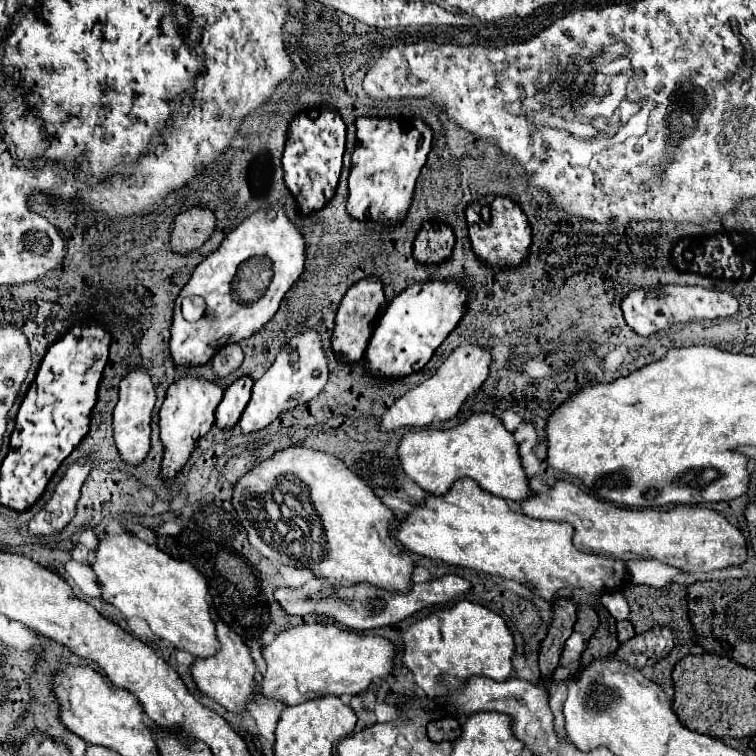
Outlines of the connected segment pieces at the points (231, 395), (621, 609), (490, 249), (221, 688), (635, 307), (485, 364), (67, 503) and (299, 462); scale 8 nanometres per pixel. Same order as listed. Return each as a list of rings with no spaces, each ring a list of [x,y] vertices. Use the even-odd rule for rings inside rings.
[[[240,376],[238,380],[234,380],[226,392],[224,392],[224,398],[218,406],[218,412],[216,412],[216,424],[220,428],[232,428],[238,424],[248,400],[250,400],[250,394],[252,394],[252,378],[250,376]]]
[[[604,592],[600,596],[600,602],[604,604],[604,608],[614,616],[614,620],[628,620],[630,608],[626,604],[626,598],[622,592]]]
[[[482,196],[466,208],[466,220],[470,226],[470,242],[480,260],[490,266],[510,268],[522,262],[532,242],[532,232],[526,214],[508,196]]]
[[[222,618],[216,620],[216,636],[218,636],[220,650],[214,656],[208,656],[208,658],[194,658],[194,664],[190,666],[192,678],[206,696],[214,698],[226,710],[242,712],[246,702],[252,700],[252,696],[254,696],[256,668],[254,668],[254,660],[250,656],[250,648],[244,644],[244,640],[234,630],[230,630],[222,622]]]
[[[676,284],[632,290],[626,294],[620,306],[626,324],[640,336],[650,336],[658,330],[670,328],[676,322],[688,322],[696,318],[724,318],[738,312],[738,300],[728,292],[700,288],[700,286],[676,286]]]
[[[476,344],[466,346],[466,348],[456,348],[442,362],[442,366],[436,370],[436,374],[432,378],[428,378],[426,382],[422,382],[420,386],[416,386],[408,394],[404,394],[400,400],[396,400],[396,404],[382,416],[380,426],[384,430],[394,430],[394,428],[404,428],[404,426],[422,428],[432,422],[442,422],[442,420],[454,418],[458,414],[462,402],[468,398],[468,394],[476,392],[484,384],[484,380],[488,378],[490,364],[492,364],[492,348],[476,346]]]
[[[76,460],[76,464],[68,466],[68,470],[62,476],[62,480],[58,482],[52,498],[30,520],[28,528],[30,528],[32,536],[56,534],[72,520],[72,516],[76,512],[76,502],[80,498],[80,488],[82,488],[84,480],[88,478],[92,466],[94,466],[94,460]]]
[[[292,446],[276,452],[236,480],[232,506],[238,514],[240,524],[248,532],[248,542],[272,562],[308,568],[318,578],[322,576],[350,584],[368,582],[378,588],[398,592],[406,592],[412,584],[412,558],[394,544],[388,532],[388,524],[394,518],[392,510],[388,510],[380,498],[370,488],[366,488],[366,484],[354,476],[354,472],[350,472],[334,454],[304,446]]]

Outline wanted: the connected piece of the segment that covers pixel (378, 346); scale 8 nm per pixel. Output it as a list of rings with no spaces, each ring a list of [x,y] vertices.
[[[434,282],[412,284],[406,292],[398,294],[380,318],[372,340],[366,350],[366,366],[376,376],[400,378],[422,370],[432,358],[434,350],[446,340],[446,336],[458,326],[460,318],[466,314],[470,300],[470,290],[454,282]]]

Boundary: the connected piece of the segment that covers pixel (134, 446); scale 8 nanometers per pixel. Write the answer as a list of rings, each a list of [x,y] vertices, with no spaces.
[[[134,366],[120,382],[120,400],[114,408],[114,440],[122,460],[130,464],[140,464],[150,450],[150,424],[156,404],[156,392],[152,378],[144,366]]]

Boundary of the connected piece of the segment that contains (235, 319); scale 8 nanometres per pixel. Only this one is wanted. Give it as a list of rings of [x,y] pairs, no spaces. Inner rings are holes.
[[[282,204],[260,208],[246,216],[234,230],[230,230],[220,248],[206,256],[196,268],[188,284],[176,298],[170,354],[178,366],[204,364],[218,348],[250,338],[258,332],[276,312],[304,270],[306,250],[304,236],[290,222]],[[198,294],[206,302],[206,312],[198,322],[186,322],[180,312],[180,302],[186,296]],[[226,340],[226,342],[218,342]]]

